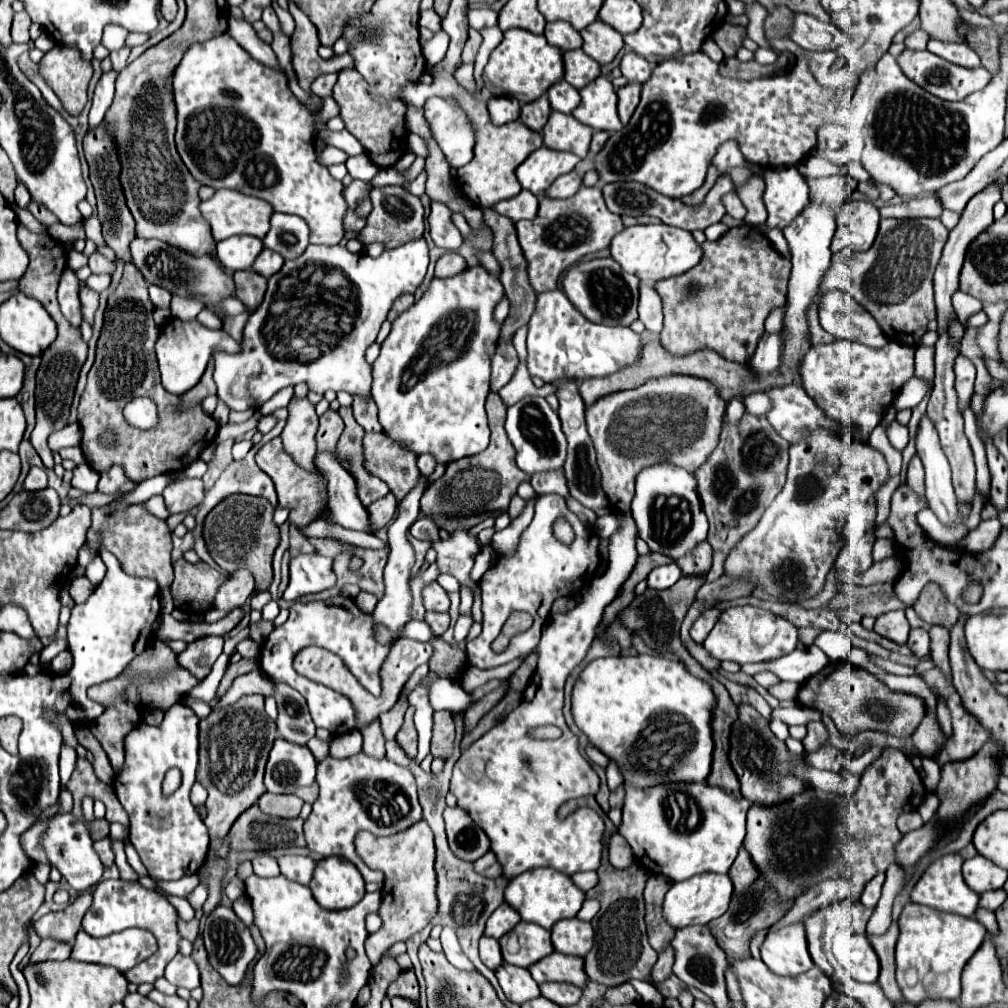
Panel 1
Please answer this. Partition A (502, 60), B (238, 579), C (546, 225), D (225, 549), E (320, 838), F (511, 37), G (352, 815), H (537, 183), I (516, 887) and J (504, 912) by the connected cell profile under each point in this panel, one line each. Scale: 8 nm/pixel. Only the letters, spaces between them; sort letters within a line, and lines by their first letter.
A F
B
C
D
E G
H
I
J

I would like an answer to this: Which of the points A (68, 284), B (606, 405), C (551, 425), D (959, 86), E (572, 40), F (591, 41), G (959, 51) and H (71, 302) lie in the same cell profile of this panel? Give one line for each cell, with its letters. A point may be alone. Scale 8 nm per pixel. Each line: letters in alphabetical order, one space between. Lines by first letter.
A H
B
C
D
E
F
G

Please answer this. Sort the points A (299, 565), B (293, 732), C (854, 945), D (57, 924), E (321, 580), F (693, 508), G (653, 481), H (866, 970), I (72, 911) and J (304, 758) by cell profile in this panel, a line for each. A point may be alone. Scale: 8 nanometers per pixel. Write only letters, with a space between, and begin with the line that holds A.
A E
B
C H
D I
F G
J

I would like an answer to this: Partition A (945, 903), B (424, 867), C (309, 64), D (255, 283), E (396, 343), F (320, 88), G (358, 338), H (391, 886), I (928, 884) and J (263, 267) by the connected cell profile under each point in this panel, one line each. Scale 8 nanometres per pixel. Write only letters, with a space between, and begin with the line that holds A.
A I
B H
C
D
E
F
G
J

